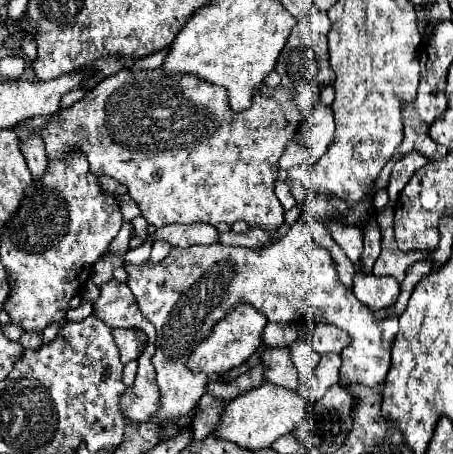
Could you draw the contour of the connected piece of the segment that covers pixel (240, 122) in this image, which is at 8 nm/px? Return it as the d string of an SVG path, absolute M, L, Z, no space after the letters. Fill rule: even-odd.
M121 69L105 77L95 89L87 91L83 101L73 107L59 109L45 127L35 129L29 123L19 123L19 141L31 135L41 135L47 157L51 161L65 161L75 153L83 153L93 175L109 175L129 189L133 201L141 207L147 223L163 227L167 223L235 223L239 219L263 229L277 229L283 223L285 209L273 193L279 173L279 159L289 141L299 135L299 121L303 115L291 101L289 89L271 89L261 85L255 101L247 111L231 113L227 109L227 93L217 85L207 85L199 77L167 77L161 69Z

